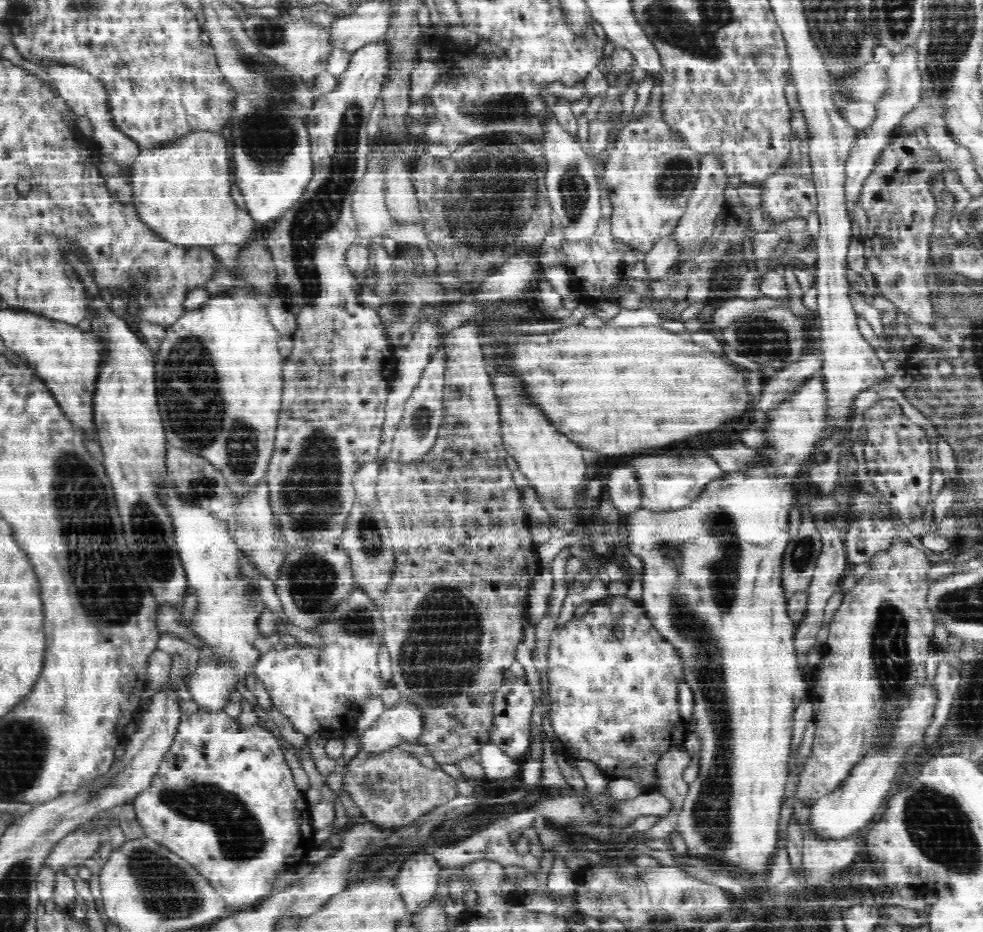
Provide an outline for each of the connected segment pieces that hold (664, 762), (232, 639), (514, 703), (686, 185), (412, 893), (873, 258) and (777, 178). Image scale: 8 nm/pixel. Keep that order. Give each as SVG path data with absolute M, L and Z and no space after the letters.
M672 747L668 752L661 754L658 763L659 785L657 791L672 799L671 814L678 816L689 791L689 782L686 782L684 771L692 762L692 756L685 748Z
M168 486L165 492L167 492L167 499L165 502L167 502L167 508L169 508L169 513L173 518L175 526L175 541L188 580L189 593L190 596L193 596L197 601L194 615L192 616L192 619L188 621L187 627L189 628L190 638L192 639L192 642L189 643L196 646L198 652L200 652L200 658L196 660L196 668L194 668L194 670L188 671L187 668L185 669L185 676L183 678L187 686L188 694L190 694L190 699L194 704L196 704L196 706L198 706L199 710L202 710L202 712L208 712L209 714L218 714L224 712L224 708L230 704L230 700L232 700L232 692L238 692L238 686L240 686L240 684L242 684L242 687L245 686L247 678L254 674L255 668L264 656L260 653L260 650L254 646L254 642L260 640L260 637L262 636L260 630L258 630L258 624L260 624L260 614L264 612L264 600L262 600L262 596L260 596L260 588L258 588L258 584L252 582L252 578L248 577L246 571L244 571L244 565L242 565L243 556L240 552L239 546L236 544L235 538L233 537L231 521L218 520L213 514L202 510L202 508L198 506L182 503L182 501L174 495L174 489L170 489L170 486Z
M524 679L506 680L495 694L496 730L490 740L506 754L521 757L529 750L528 737L534 697Z
M645 114L638 120L629 121L617 133L615 146L609 152L608 163L605 167L604 179L613 204L610 219L611 233L614 238L620 240L635 253L640 251L643 254L662 238L668 238L686 210L688 198L699 178L700 166L698 153L690 150L681 137L675 134L661 118L653 118Z
M422 851L409 859L396 877L394 885L406 912L414 916L435 900L438 874L442 868L433 861L432 856Z
M916 134L897 135L892 137L892 141L881 151L880 168L870 174L868 179L863 183L863 193L861 201L864 210L868 214L868 224L866 229L865 240L862 241L865 250L865 264L867 268L874 272L876 286L880 288L882 296L886 296L898 312L904 316L899 316L904 320L912 320L916 324L932 328L934 324L934 310L930 302L930 294L926 288L926 260L928 260L928 238L934 230L934 216L938 212L938 204L932 192L932 182L936 174L940 174L942 166L936 160L936 153L932 147L924 148Z
M782 169L764 182L764 188L764 210L768 210L778 222L786 218L807 217L817 208L815 184L800 177L800 172L791 174Z

